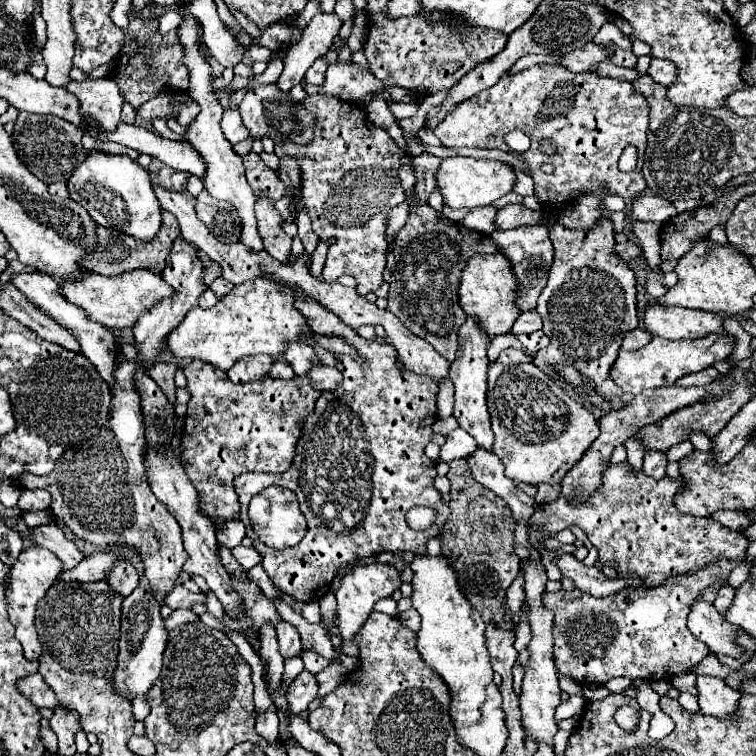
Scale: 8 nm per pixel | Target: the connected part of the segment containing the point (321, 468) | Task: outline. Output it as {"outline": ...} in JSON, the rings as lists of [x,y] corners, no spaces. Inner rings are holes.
{"outline":[[[270,278],[278,286],[286,286],[294,292],[294,302],[300,314],[306,318],[314,336],[338,336],[344,338],[356,352],[364,358],[358,362],[354,358],[336,356],[336,368],[342,372],[342,382],[330,392],[322,392],[316,400],[314,412],[306,418],[300,442],[296,442],[296,454],[288,472],[282,474],[264,474],[266,486],[276,484],[288,488],[296,494],[300,512],[308,522],[304,538],[284,550],[274,550],[262,544],[258,538],[250,538],[254,548],[262,554],[262,566],[272,578],[272,582],[288,596],[298,602],[308,602],[324,596],[328,584],[334,580],[336,570],[352,558],[378,556],[380,552],[414,552],[424,554],[426,542],[438,534],[440,526],[446,522],[450,508],[440,500],[440,492],[434,488],[436,464],[424,454],[426,444],[432,438],[432,424],[436,422],[436,394],[438,382],[428,376],[412,374],[398,366],[396,350],[386,342],[374,342],[358,336],[348,324],[344,324],[334,312],[322,306],[316,298],[306,294],[294,284],[280,282]],[[412,506],[428,506],[436,512],[436,522],[428,530],[412,530],[406,524],[406,510]]]}

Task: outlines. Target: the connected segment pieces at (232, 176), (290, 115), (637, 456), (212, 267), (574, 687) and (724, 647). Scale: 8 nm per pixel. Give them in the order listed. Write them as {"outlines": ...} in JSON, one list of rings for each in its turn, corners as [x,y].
{"outlines":[[[[186,16],[184,22],[180,24],[178,28],[178,36],[180,36],[180,42],[184,44],[184,62],[190,70],[190,94],[196,98],[198,106],[200,106],[200,114],[198,118],[188,126],[186,134],[184,134],[184,140],[186,142],[192,142],[192,146],[196,146],[196,150],[200,150],[200,156],[206,160],[206,166],[208,166],[208,174],[204,176],[204,186],[206,190],[218,198],[218,200],[228,200],[240,220],[242,220],[242,232],[240,232],[240,242],[244,246],[248,246],[250,250],[254,252],[260,252],[262,250],[262,238],[256,230],[256,216],[254,216],[254,202],[256,202],[256,196],[244,176],[244,166],[242,166],[242,158],[232,150],[232,144],[224,138],[222,130],[220,130],[220,118],[222,118],[222,112],[224,108],[220,106],[220,102],[216,102],[216,96],[212,94],[212,78],[210,78],[210,66],[204,62],[202,54],[200,54],[200,48],[196,44],[198,40],[198,20],[192,18],[192,16]]],[[[262,84],[256,88],[250,88],[244,96],[244,100],[238,106],[244,126],[250,132],[250,138],[262,140],[262,138],[272,138],[274,144],[280,142],[292,142],[296,146],[308,146],[314,138],[314,128],[316,128],[316,116],[312,116],[302,102],[292,100],[288,92],[282,92],[276,84]]],[[[628,438],[628,442],[624,442],[626,446],[626,452],[628,452],[628,466],[634,470],[634,472],[640,472],[642,470],[642,458],[644,458],[644,450],[640,450],[640,446],[636,446],[636,442],[632,442],[632,438]]],[[[198,250],[198,258],[200,258],[200,262],[202,262],[202,266],[204,266],[204,286],[206,288],[210,288],[210,284],[222,274],[222,268],[220,268],[220,264],[216,264],[214,260],[210,260],[202,250]]],[[[559,674],[559,685],[561,690],[568,692],[569,695],[579,695],[586,702],[586,699],[583,696],[582,686],[575,680],[572,680],[572,678],[567,679]]],[[[698,598],[688,614],[688,630],[702,640],[714,654],[740,658],[740,646],[734,640],[736,628],[716,612],[712,604]]]]}

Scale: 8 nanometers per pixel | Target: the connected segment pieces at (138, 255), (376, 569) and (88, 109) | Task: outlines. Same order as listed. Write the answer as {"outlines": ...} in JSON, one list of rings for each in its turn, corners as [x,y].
{"outlines":[[[[162,210],[162,230],[158,232],[156,238],[152,240],[138,240],[134,236],[128,236],[124,232],[118,232],[118,230],[112,230],[112,228],[106,228],[106,226],[96,226],[96,238],[98,238],[98,246],[94,252],[88,252],[80,266],[86,270],[86,272],[94,272],[94,274],[106,274],[106,276],[112,276],[112,274],[124,274],[124,272],[132,272],[132,270],[138,270],[138,268],[146,268],[146,270],[152,270],[156,274],[160,274],[166,266],[166,256],[170,254],[172,250],[172,244],[180,234],[180,226],[178,226],[178,220],[172,218],[172,212],[168,210]]],[[[376,562],[370,566],[356,566],[354,570],[350,570],[342,578],[338,590],[334,592],[336,600],[338,600],[338,630],[342,634],[342,640],[352,640],[356,630],[360,630],[360,626],[366,622],[368,614],[372,612],[372,606],[380,598],[390,596],[396,588],[400,588],[400,574],[390,564],[378,564]]],[[[108,78],[68,82],[66,90],[70,90],[80,100],[90,136],[98,138],[100,130],[116,128],[116,124],[120,122],[120,108],[124,102],[116,82]]]]}

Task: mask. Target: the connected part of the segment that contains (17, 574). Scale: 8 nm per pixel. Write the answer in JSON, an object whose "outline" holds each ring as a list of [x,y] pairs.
{"outline":[[[30,546],[24,548],[20,552],[20,556],[16,558],[16,562],[10,566],[8,578],[6,578],[6,596],[8,596],[8,616],[10,622],[16,628],[16,638],[22,642],[24,646],[24,656],[28,660],[38,660],[42,654],[42,644],[38,642],[38,634],[34,628],[34,612],[36,612],[36,604],[40,602],[40,598],[44,598],[46,590],[54,584],[56,574],[62,572],[60,560],[46,548],[42,546]]]}

